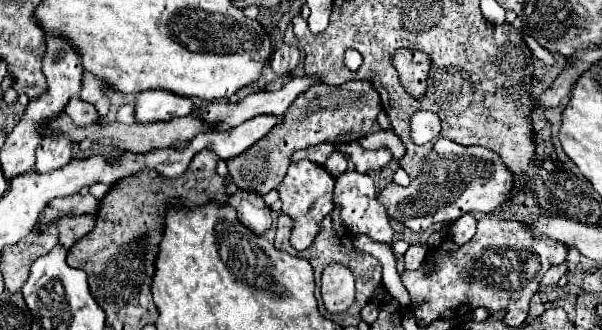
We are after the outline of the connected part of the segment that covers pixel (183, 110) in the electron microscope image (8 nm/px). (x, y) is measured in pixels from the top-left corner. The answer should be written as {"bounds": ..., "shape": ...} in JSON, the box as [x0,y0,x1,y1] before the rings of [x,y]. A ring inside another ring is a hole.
{"bounds":[134,90,194,122],"shape":[[[146,90],[136,94],[134,118],[136,122],[168,122],[170,118],[188,116],[194,110],[190,98],[176,96],[164,90]]]}

